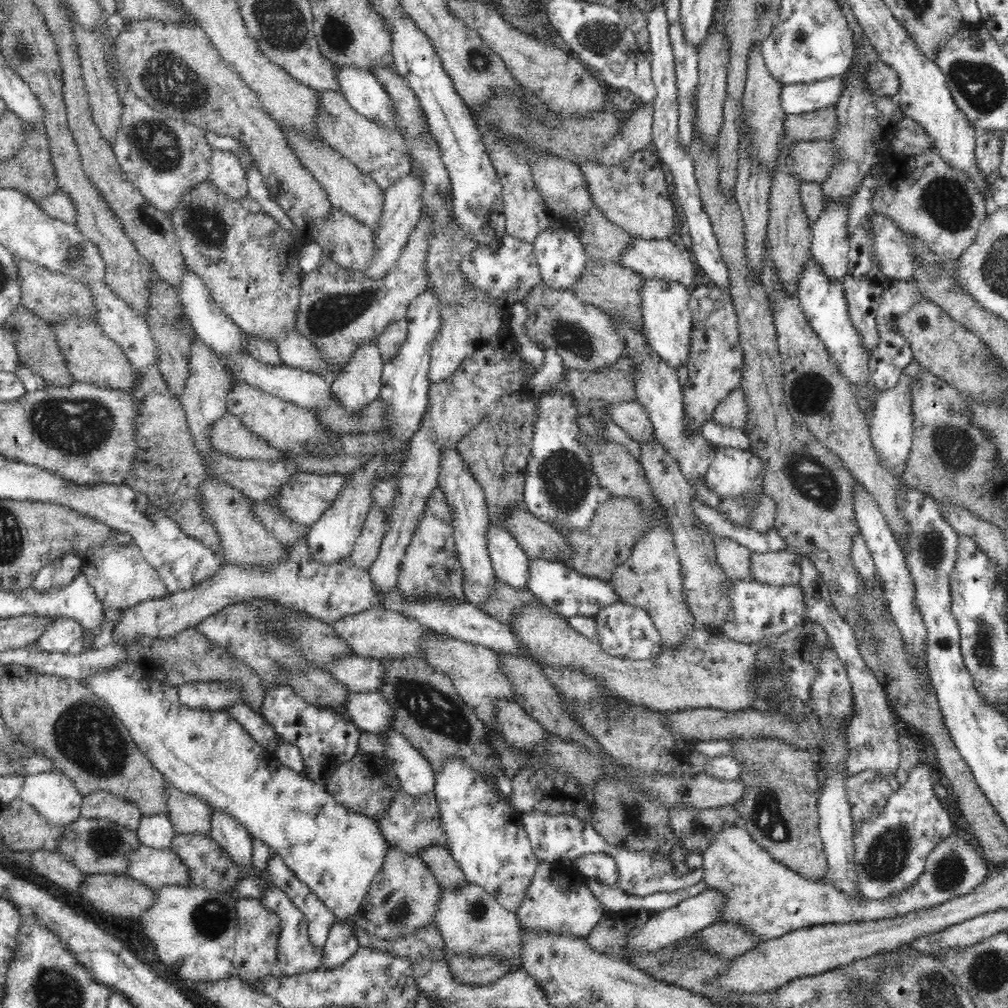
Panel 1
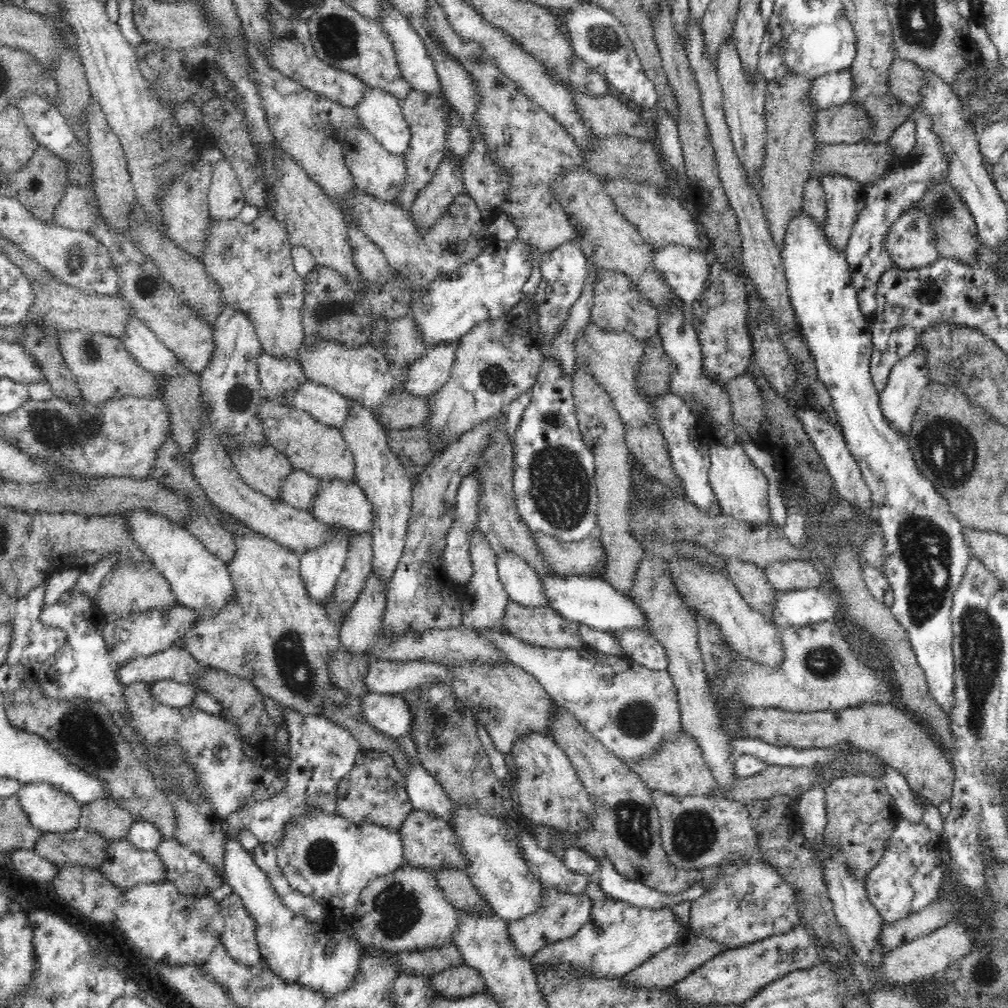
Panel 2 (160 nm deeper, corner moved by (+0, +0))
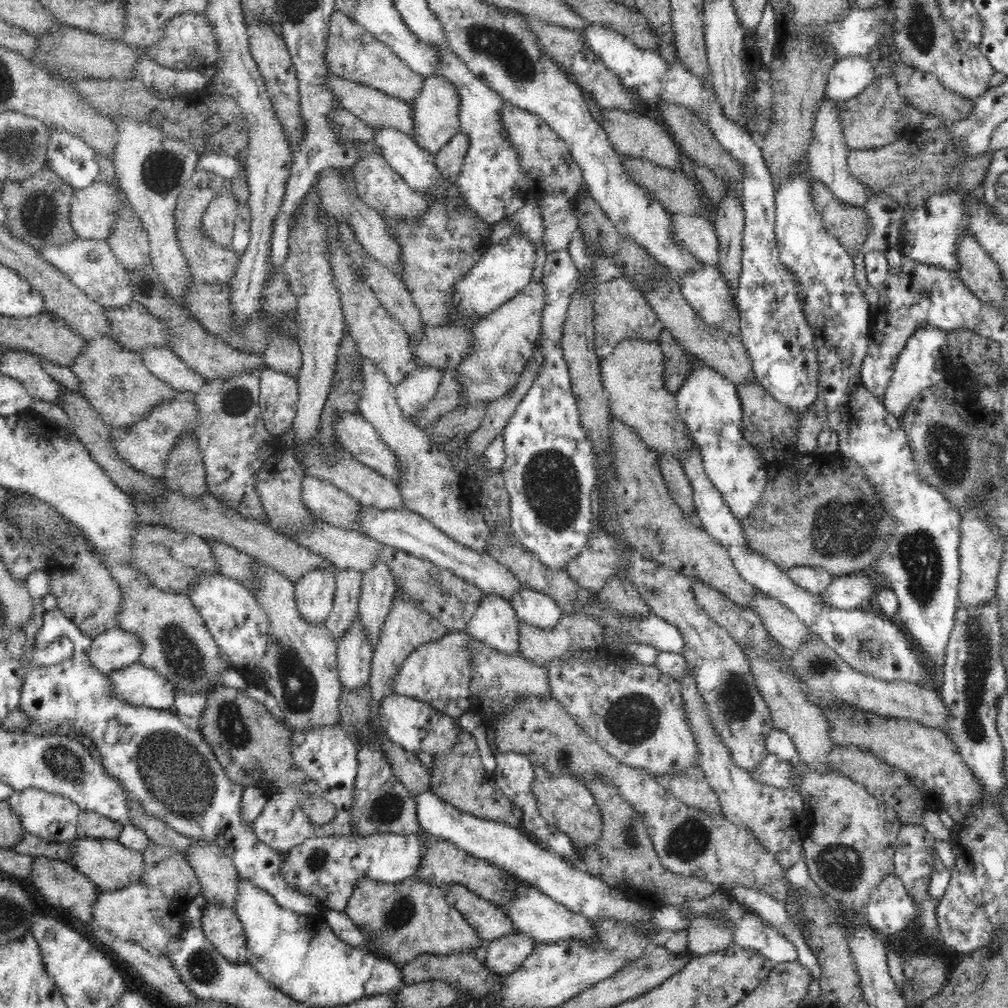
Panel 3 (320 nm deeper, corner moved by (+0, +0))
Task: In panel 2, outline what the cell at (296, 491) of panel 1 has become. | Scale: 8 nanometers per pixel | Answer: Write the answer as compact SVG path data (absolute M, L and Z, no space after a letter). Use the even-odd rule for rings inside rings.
M320 479L320 488L310 512L318 521L331 527L343 526L359 534L374 529L372 503L360 485L347 480Z

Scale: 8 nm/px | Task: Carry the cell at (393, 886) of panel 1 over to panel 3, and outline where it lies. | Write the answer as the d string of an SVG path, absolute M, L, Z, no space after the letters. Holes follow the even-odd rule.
M416 876L392 884L358 879L343 912L370 933L370 946L375 952L391 958L400 967L422 953L438 956L474 953L482 942L462 913L448 904L445 889L422 882Z

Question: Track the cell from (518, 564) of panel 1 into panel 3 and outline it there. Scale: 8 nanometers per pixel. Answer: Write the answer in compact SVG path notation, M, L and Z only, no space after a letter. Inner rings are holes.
M523 583L520 592L512 598L511 604L521 622L544 630L554 628L563 614L563 610L551 596L532 590Z

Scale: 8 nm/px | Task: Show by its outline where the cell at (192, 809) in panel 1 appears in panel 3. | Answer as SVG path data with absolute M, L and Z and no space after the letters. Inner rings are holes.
M194 841L186 857L198 877L199 894L204 896L206 903L236 911L239 874L231 858L224 856L215 844L202 841Z

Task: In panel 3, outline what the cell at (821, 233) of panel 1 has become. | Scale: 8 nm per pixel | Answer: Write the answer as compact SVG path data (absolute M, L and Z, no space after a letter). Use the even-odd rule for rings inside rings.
M822 97L814 113L814 128L811 130L811 143L807 150L807 162L811 176L823 182L830 188L836 200L842 201L852 207L863 207L869 200L870 191L848 170L849 147L846 146L840 115L836 109L836 102L828 97Z

